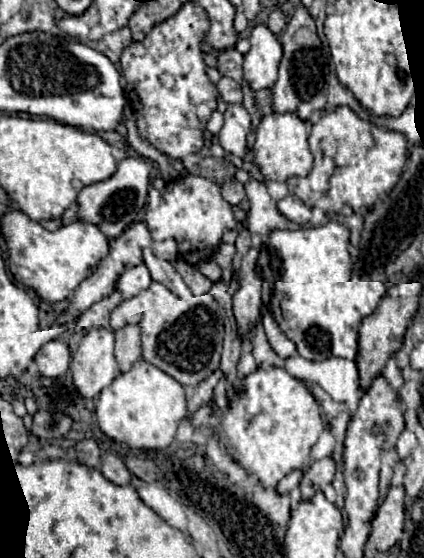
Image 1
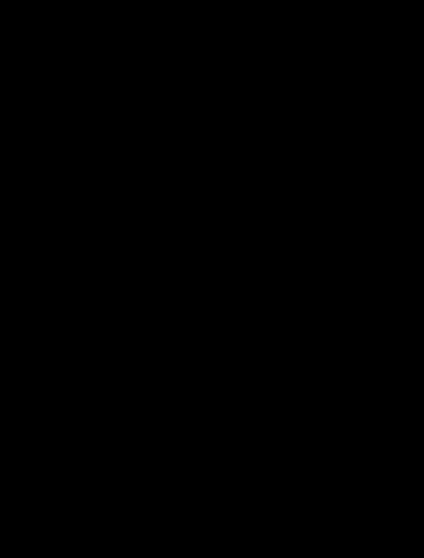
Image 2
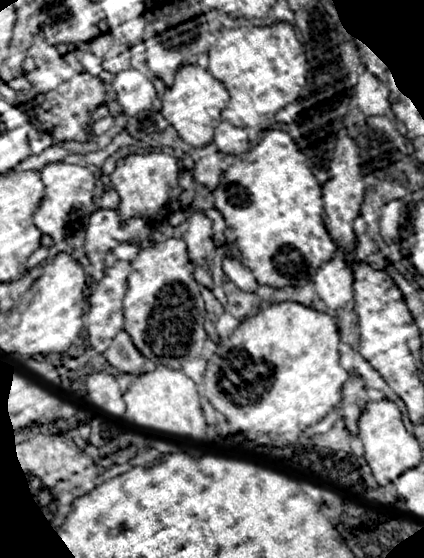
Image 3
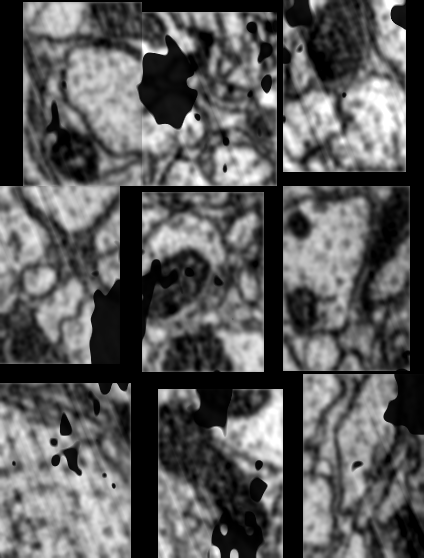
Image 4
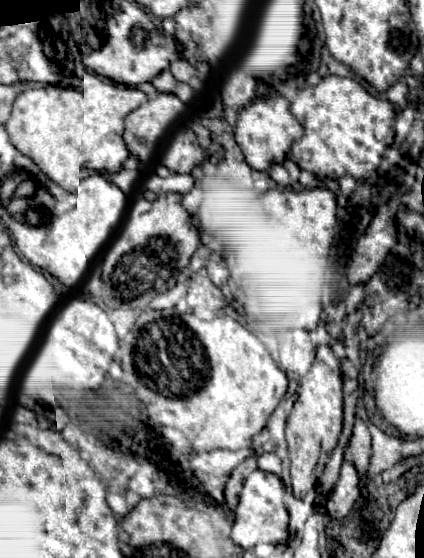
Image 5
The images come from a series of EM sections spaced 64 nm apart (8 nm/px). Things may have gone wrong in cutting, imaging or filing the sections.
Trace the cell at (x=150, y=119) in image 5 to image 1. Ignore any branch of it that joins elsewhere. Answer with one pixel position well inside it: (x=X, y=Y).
(x=113, y=205)

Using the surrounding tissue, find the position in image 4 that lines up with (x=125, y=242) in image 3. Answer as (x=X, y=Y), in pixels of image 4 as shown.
(x=177, y=199)

